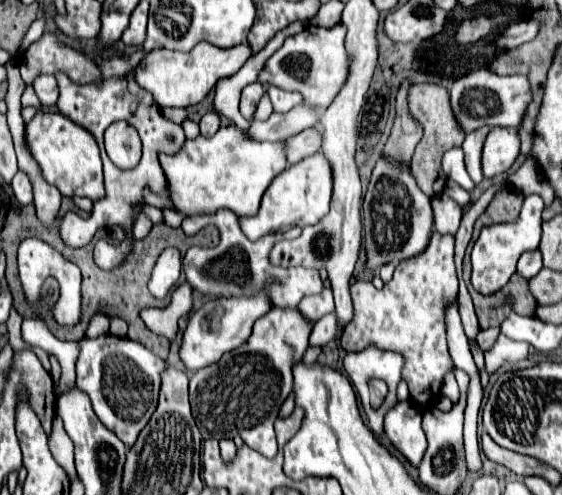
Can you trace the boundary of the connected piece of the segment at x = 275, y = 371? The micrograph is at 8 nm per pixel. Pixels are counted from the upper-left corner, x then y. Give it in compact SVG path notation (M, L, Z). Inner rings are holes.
M273 308L255 322L253 334L243 346L191 374L189 400L203 438L223 440L241 436L249 448L273 458L277 454L273 422L281 404L291 394L291 366L305 354L311 330L313 322L303 318L297 308Z

